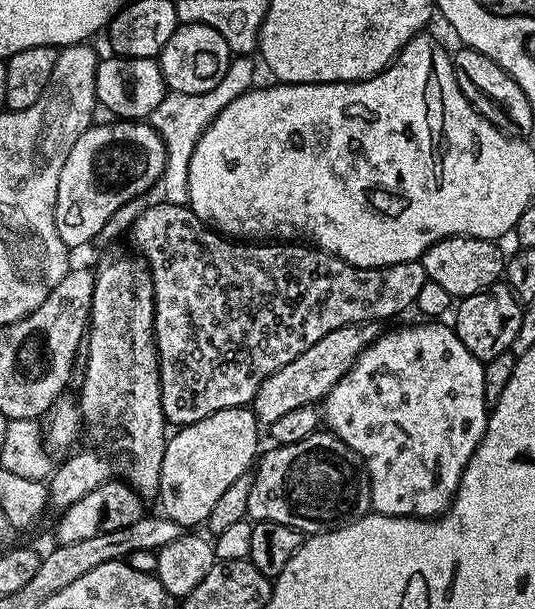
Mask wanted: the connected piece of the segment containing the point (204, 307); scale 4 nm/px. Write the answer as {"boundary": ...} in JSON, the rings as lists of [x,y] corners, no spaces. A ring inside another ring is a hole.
{"boundary":[[[159,201],[159,203],[146,206],[144,213],[141,214],[135,221],[131,232],[131,240],[137,248],[135,248],[136,254],[140,258],[145,260],[145,266],[148,267],[151,277],[153,278],[153,292],[155,293],[155,313],[153,314],[153,337],[157,345],[157,358],[159,360],[159,366],[161,368],[161,404],[163,405],[163,413],[166,420],[174,428],[180,429],[191,425],[195,421],[203,421],[203,417],[211,417],[211,413],[219,413],[223,409],[231,409],[232,407],[244,407],[252,404],[255,393],[259,389],[259,385],[263,385],[263,381],[271,373],[275,373],[279,369],[283,369],[283,365],[291,365],[291,361],[295,361],[295,357],[299,357],[299,353],[307,353],[307,349],[311,349],[311,345],[315,345],[315,341],[323,341],[323,337],[327,337],[327,333],[335,333],[335,329],[343,329],[344,327],[352,327],[354,325],[360,325],[362,323],[375,323],[378,321],[386,321],[392,315],[397,315],[400,311],[405,311],[408,307],[412,308],[418,299],[418,295],[423,285],[428,282],[426,277],[426,270],[423,269],[423,265],[420,260],[412,259],[406,263],[392,263],[386,267],[357,267],[354,263],[348,263],[346,259],[341,259],[337,255],[331,255],[327,251],[320,249],[314,249],[309,245],[301,245],[305,247],[293,247],[297,245],[290,245],[285,241],[234,241],[232,238],[226,237],[216,230],[210,229],[195,212],[192,207],[186,205],[181,206],[179,204],[171,204],[166,201]]]}

